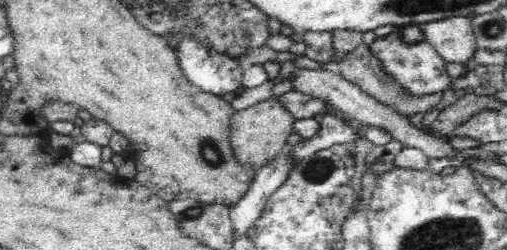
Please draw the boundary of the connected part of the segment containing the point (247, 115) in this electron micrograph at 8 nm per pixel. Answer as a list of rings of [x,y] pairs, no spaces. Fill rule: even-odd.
[[[278,97],[258,101],[246,107],[244,111],[236,111],[236,115],[232,117],[232,135],[230,135],[234,157],[242,165],[252,165],[256,169],[268,165],[270,161],[276,159],[276,155],[286,151],[288,147],[286,141],[296,131],[294,125],[296,125],[296,117],[278,101]]]

